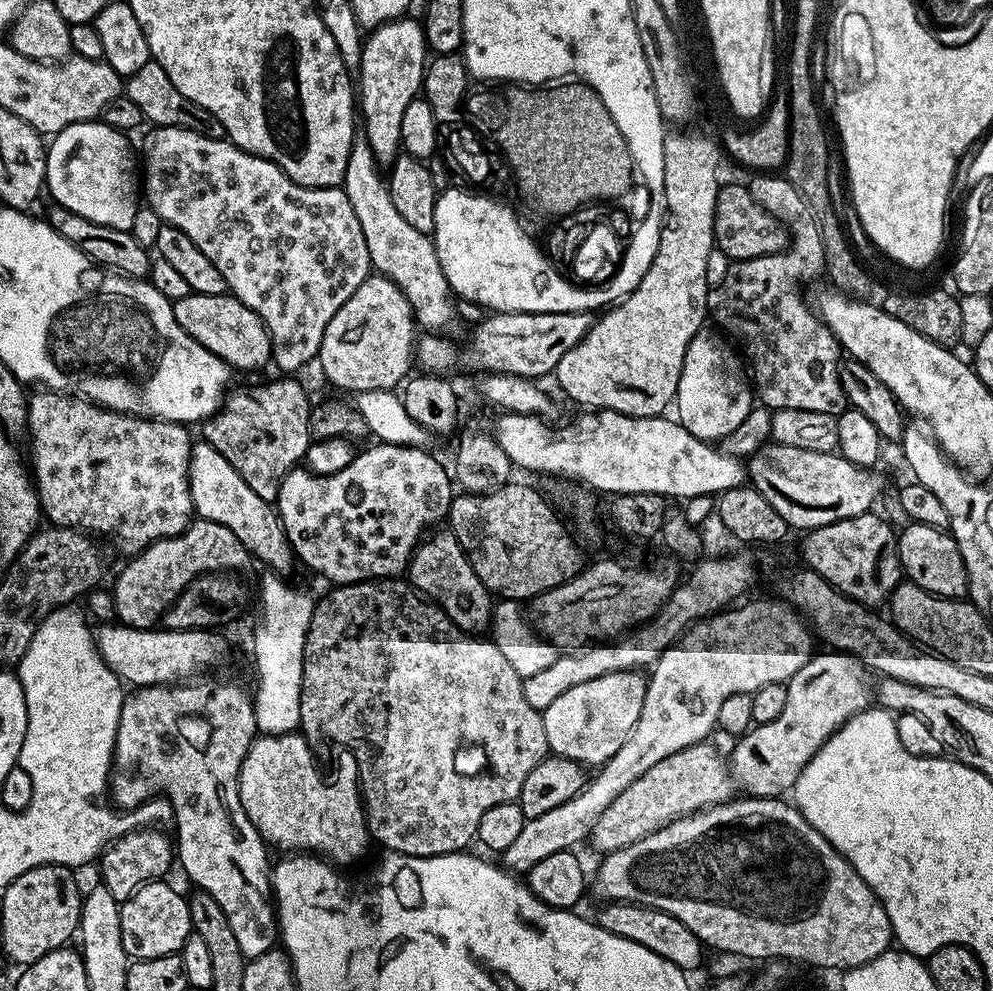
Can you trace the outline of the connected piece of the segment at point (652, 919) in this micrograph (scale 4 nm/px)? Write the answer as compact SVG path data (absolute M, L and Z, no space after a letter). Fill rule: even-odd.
M608 902L603 907L604 909L594 916L595 923L599 924L602 930L606 930L618 938L638 942L638 946L646 946L646 950L666 958L666 962L683 968L688 974L692 974L692 971L703 962L704 956L700 953L702 951L700 939L690 930L690 926L686 926L678 918L657 908L648 908L645 904Z

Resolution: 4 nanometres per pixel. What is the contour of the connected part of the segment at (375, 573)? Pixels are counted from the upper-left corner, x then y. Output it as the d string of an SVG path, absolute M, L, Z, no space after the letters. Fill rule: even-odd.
M376 442L373 445L365 452L357 451L350 466L346 466L346 470L338 470L338 474L319 476L304 466L291 468L282 478L282 486L274 501L276 514L295 559L299 563L301 560L310 571L333 580L331 583L336 586L357 584L363 580L386 580L407 573L416 547L429 530L439 525L436 524L439 520L447 517L448 507L452 505L453 477L449 469L447 472L431 456L431 451L411 448L409 444Z

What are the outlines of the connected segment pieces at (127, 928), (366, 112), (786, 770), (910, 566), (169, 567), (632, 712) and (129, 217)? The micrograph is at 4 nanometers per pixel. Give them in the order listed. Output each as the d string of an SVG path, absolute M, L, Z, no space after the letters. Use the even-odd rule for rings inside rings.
M168 882L144 884L120 905L122 946L133 961L177 955L186 938L193 935L189 901L164 883Z
M419 19L388 20L371 29L363 37L358 69L358 116L362 121L362 136L368 141L374 158L381 166L391 166L401 155L402 117L406 106L421 95L424 70L430 56L424 41L424 25Z
M824 650L824 653L814 654L798 670L798 674L791 676L786 682L786 707L782 714L774 718L774 722L758 724L748 729L743 736L737 739L730 757L730 771L737 789L745 788L748 796L767 796L780 798L791 793L795 789L802 770L818 754L818 750L833 736L838 729L860 712L868 711L874 700L873 673L867 664L856 656L850 656L846 652Z
M908 522L905 525L904 529L899 529L896 541L903 575L911 583L935 596L945 596L948 600L967 597L968 575L956 539L943 528L915 522Z
M197 519L188 525L188 529L182 534L171 536L165 540L156 540L149 548L143 548L135 553L132 560L116 576L116 585L111 585L113 602L116 604L115 619L119 623L127 624L129 628L152 628L163 617L165 610L172 605L174 598L178 598L180 591L194 578L198 578L204 572L227 572L240 570L250 561L250 553L247 548L226 530L226 526L218 526L218 522Z
M636 670L606 673L558 695L542 712L549 753L585 766L602 765L617 754L642 711L648 681L639 675Z
M83 120L80 124L74 126L66 126L66 130L55 133L51 137L50 143L46 148L46 155L48 158L48 165L46 166L46 192L47 195L52 195L59 207L70 210L74 214L82 214L82 218L86 218L90 222L98 222L102 226L110 226L111 228L123 228L125 230L131 229L132 223L134 222L134 214L138 207L138 201L142 196L142 176L138 171L138 156L132 153L132 144L125 133L118 131L116 128L110 127L110 125L97 122L96 120Z

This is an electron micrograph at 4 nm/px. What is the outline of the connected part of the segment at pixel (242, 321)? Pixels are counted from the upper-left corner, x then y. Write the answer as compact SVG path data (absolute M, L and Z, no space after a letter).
M192 291L186 298L173 300L172 309L174 318L178 318L178 326L182 326L182 330L186 330L194 342L206 346L210 354L224 361L229 368L252 372L271 361L272 339L262 318L236 296L211 296Z

